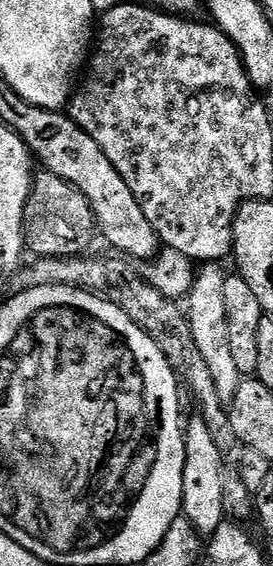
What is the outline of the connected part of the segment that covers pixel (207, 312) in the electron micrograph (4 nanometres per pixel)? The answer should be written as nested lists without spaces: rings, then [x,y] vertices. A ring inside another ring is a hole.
[[[206,264],[197,271],[194,286],[188,295],[188,325],[200,356],[204,356],[204,364],[208,364],[212,372],[212,380],[216,384],[219,396],[223,400],[230,400],[238,393],[240,375],[236,368],[236,360],[232,360],[232,348],[228,340],[228,320],[224,304],[224,284],[227,275],[222,274],[222,268],[218,264]]]

